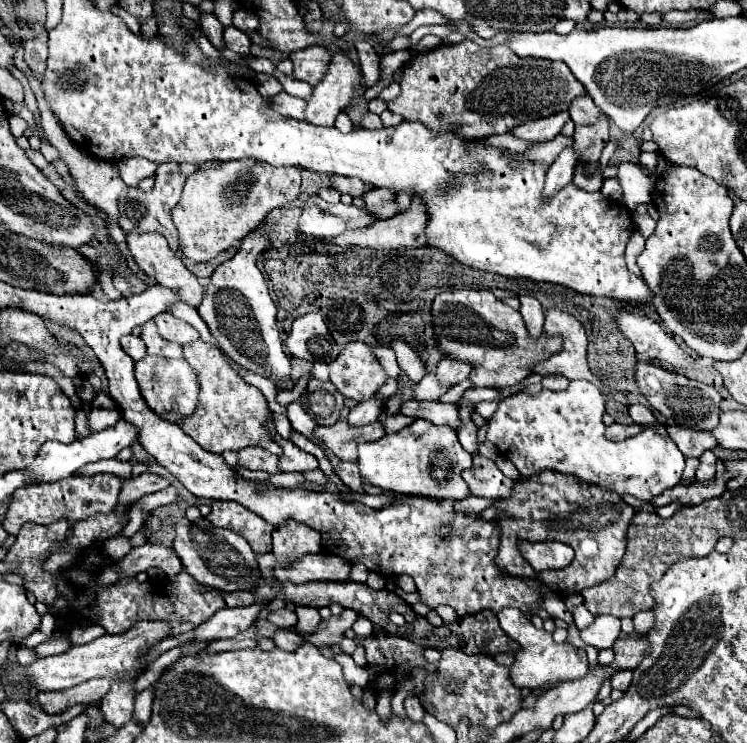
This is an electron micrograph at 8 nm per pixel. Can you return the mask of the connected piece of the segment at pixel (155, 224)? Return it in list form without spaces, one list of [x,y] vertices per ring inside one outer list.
[[[163,163],[157,167],[155,173],[155,187],[151,193],[145,193],[141,189],[131,189],[127,191],[127,195],[123,195],[123,203],[119,203],[119,225],[123,231],[135,231],[135,233],[143,233],[143,231],[157,231],[161,235],[165,235],[165,239],[169,241],[169,249],[173,253],[179,253],[179,233],[175,229],[175,223],[171,221],[171,209],[175,207],[175,203],[179,201],[181,195],[181,187],[185,183],[185,175],[179,171],[179,167],[175,163]]]

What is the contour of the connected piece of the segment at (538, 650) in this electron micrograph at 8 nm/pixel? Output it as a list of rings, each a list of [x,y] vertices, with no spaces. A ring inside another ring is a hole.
[[[505,607],[497,613],[497,617],[499,617],[499,625],[507,633],[507,637],[511,637],[519,645],[519,649],[511,653],[515,661],[509,667],[511,681],[515,687],[537,691],[543,687],[555,687],[555,685],[565,683],[565,681],[583,679],[587,675],[589,663],[587,663],[587,653],[583,649],[577,649],[569,643],[555,643],[551,633],[547,633],[545,629],[537,629],[525,617],[525,613],[519,609]]]

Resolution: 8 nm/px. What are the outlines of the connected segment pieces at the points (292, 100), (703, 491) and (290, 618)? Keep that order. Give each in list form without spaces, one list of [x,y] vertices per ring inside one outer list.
[[[281,91],[279,95],[275,95],[273,99],[265,99],[275,111],[279,111],[281,115],[291,117],[297,120],[305,120],[304,110],[306,107],[306,101],[299,99],[299,97],[293,97],[285,91]]]
[[[723,473],[719,477],[715,477],[711,483],[681,483],[673,489],[667,489],[663,491],[661,495],[657,495],[655,499],[651,499],[651,505],[653,507],[663,507],[663,505],[669,505],[669,503],[683,503],[683,505],[699,505],[703,503],[705,499],[711,499],[711,497],[719,497],[723,491],[725,491],[725,485],[727,481],[731,479],[731,475]]]
[[[291,607],[277,609],[277,611],[269,613],[267,619],[269,619],[273,625],[277,625],[277,627],[293,627],[293,625],[297,623],[297,615],[295,615],[295,611],[293,611]]]

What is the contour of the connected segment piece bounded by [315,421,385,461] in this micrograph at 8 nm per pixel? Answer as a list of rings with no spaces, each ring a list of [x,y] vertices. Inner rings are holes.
[[[337,421],[331,427],[317,427],[315,435],[323,441],[327,449],[331,449],[339,459],[343,461],[355,461],[357,459],[357,443],[363,441],[377,441],[385,435],[385,427],[381,421],[355,427],[347,421]]]

